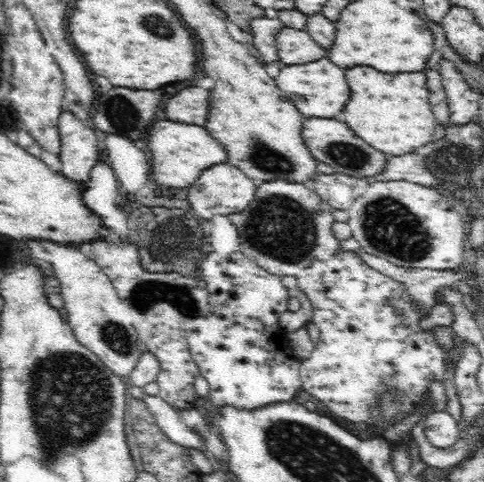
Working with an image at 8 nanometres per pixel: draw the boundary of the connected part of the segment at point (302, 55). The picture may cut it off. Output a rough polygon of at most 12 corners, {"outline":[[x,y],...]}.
{"outline":[[282,27],[274,36],[285,65],[326,57],[305,30]]}

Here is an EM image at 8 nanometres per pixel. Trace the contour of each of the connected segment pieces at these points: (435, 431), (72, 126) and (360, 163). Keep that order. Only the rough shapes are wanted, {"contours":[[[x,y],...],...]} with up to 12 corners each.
{"contours":[[[445,410],[427,416],[423,426],[432,446],[457,441],[463,425]],[[63,111],[62,174],[88,180],[101,155],[94,131]],[[336,118],[302,121],[315,160],[366,181],[386,160]]]}

